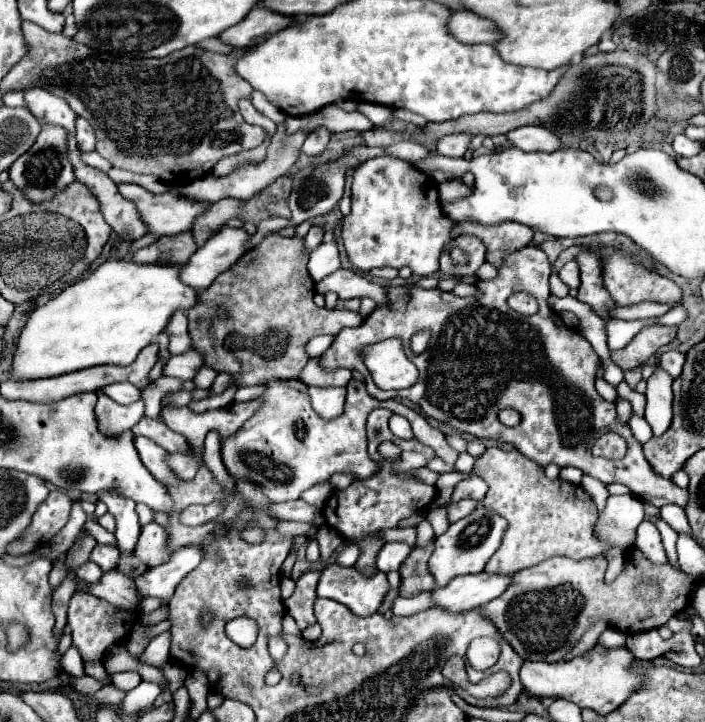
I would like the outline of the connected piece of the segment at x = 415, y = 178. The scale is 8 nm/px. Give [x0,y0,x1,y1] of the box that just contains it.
[343,158,451,276]

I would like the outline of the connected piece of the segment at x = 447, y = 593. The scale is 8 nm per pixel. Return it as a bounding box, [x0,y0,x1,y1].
[431,574,511,614]

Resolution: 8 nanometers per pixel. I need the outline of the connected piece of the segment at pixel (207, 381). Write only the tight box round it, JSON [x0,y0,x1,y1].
[193,366,217,390]

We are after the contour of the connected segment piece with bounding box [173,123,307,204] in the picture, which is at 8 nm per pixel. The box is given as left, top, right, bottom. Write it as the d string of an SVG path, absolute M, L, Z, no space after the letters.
M281 123L277 126L277 130L271 139L271 146L267 150L267 158L265 162L261 164L245 164L245 166L239 166L237 170L233 170L229 176L223 176L223 178L217 178L213 174L201 178L201 180L193 180L191 184L187 186L181 186L181 188L173 188L179 196L187 198L187 200L195 200L195 202L219 202L221 198L251 198L255 196L259 190L263 190L265 186L273 184L279 176L283 176L297 160L299 156L299 148L303 144L303 140L307 138L305 132L295 132L295 134L287 134L284 125Z

